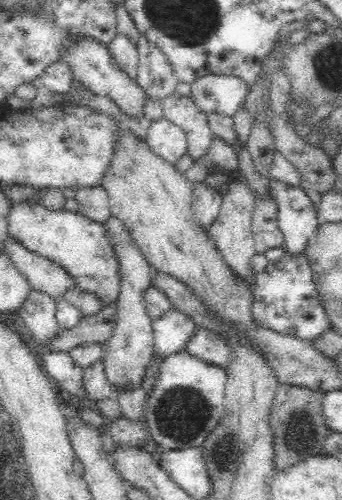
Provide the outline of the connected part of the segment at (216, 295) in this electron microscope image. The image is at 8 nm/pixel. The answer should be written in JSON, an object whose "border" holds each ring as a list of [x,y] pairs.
{"border":[[[118,130],[118,140],[114,145],[114,155],[111,159],[110,168],[106,170],[100,186],[107,190],[111,216],[122,221],[125,229],[130,233],[130,239],[146,257],[149,265],[188,285],[188,289],[192,293],[200,295],[200,299],[206,303],[206,307],[212,313],[220,315],[220,319],[224,323],[253,327],[255,323],[251,313],[252,290],[249,289],[249,284],[236,278],[230,267],[223,261],[222,255],[216,249],[216,244],[209,236],[208,229],[204,230],[196,222],[191,208],[194,184],[188,181],[174,165],[154,155],[145,140],[139,140],[137,135],[129,130]]]}

